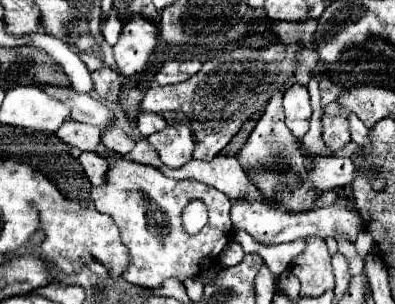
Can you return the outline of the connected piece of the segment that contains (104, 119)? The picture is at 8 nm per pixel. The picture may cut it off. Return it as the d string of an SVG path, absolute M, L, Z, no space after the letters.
M42 86L42 90L52 94L54 98L60 98L60 102L66 102L66 106L72 110L72 120L76 122L86 122L98 126L100 130L104 130L104 126L114 124L112 112L90 94L80 94L74 88L60 86Z

